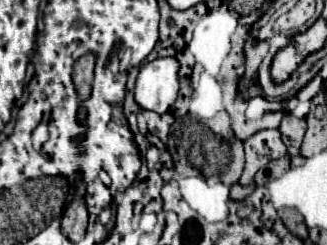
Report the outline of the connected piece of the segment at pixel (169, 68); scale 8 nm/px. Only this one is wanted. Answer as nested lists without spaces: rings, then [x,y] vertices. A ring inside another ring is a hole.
[[[172,56],[146,62],[138,74],[134,88],[138,106],[158,114],[168,112],[168,108],[176,102],[180,90],[178,70],[180,62]]]

